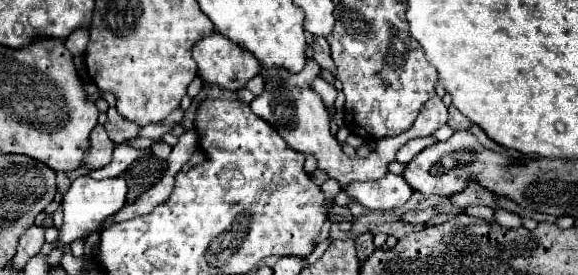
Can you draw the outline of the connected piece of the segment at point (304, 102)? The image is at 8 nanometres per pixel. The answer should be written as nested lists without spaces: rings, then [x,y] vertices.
[[[307,59],[305,69],[297,75],[291,75],[289,71],[269,71],[267,75],[263,75],[263,67],[259,67],[259,75],[265,79],[265,91],[255,97],[251,101],[251,109],[255,115],[259,115],[261,119],[265,119],[267,123],[271,123],[279,135],[287,141],[287,145],[295,151],[301,151],[305,155],[315,155],[319,161],[319,169],[323,169],[329,177],[337,179],[341,187],[345,187],[351,181],[375,181],[381,179],[387,173],[389,163],[395,161],[395,153],[401,145],[405,145],[409,139],[415,137],[427,137],[433,131],[437,131],[439,127],[443,127],[447,123],[447,107],[443,105],[443,101],[439,97],[429,99],[423,109],[419,111],[419,117],[415,119],[413,127],[405,133],[401,133],[399,137],[383,137],[377,139],[377,151],[375,151],[375,159],[359,159],[359,157],[347,157],[341,151],[341,145],[337,143],[337,139],[331,135],[329,125],[331,125],[331,117],[327,107],[323,105],[321,97],[317,95],[317,91],[311,87],[313,81],[319,77],[319,63],[313,59]]]

